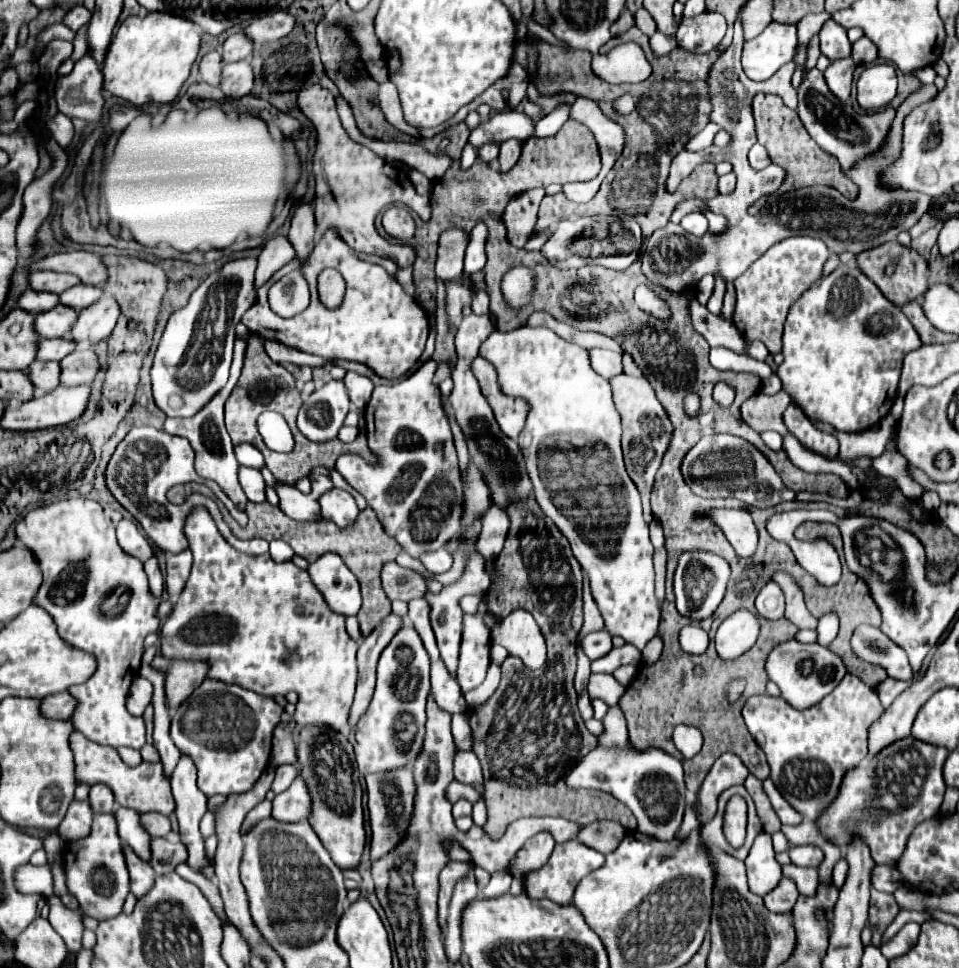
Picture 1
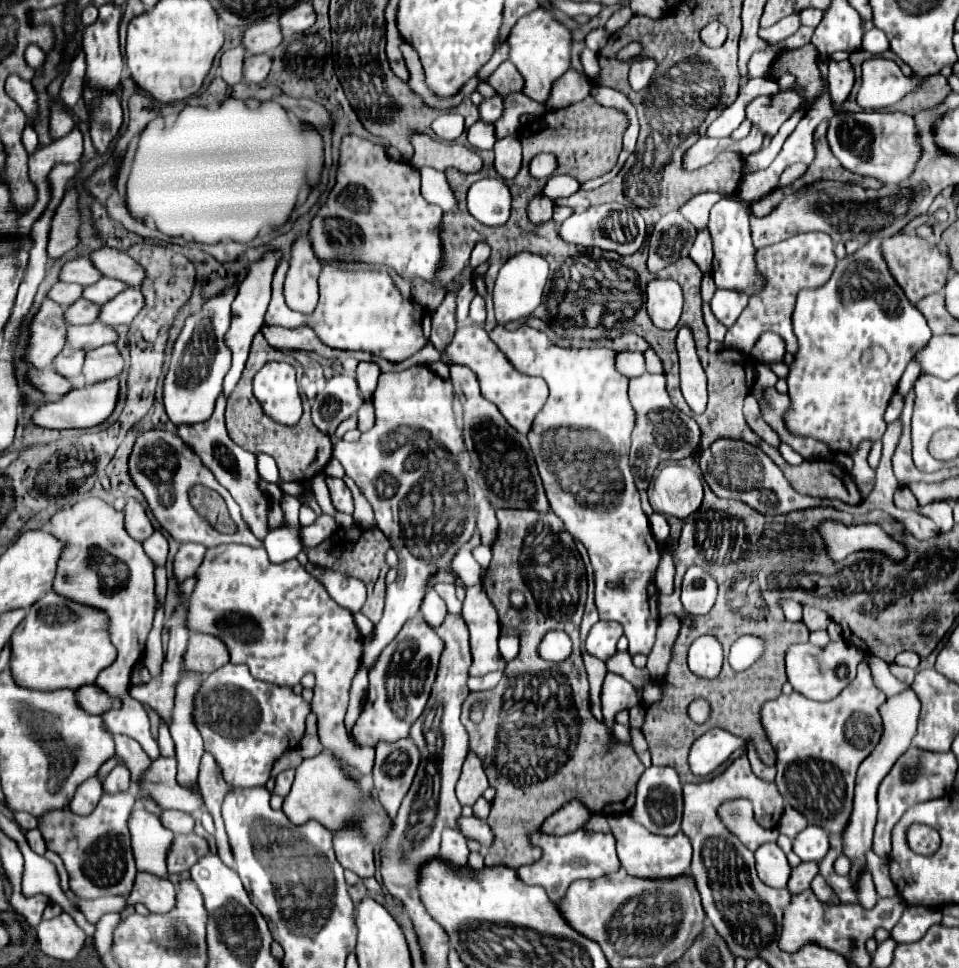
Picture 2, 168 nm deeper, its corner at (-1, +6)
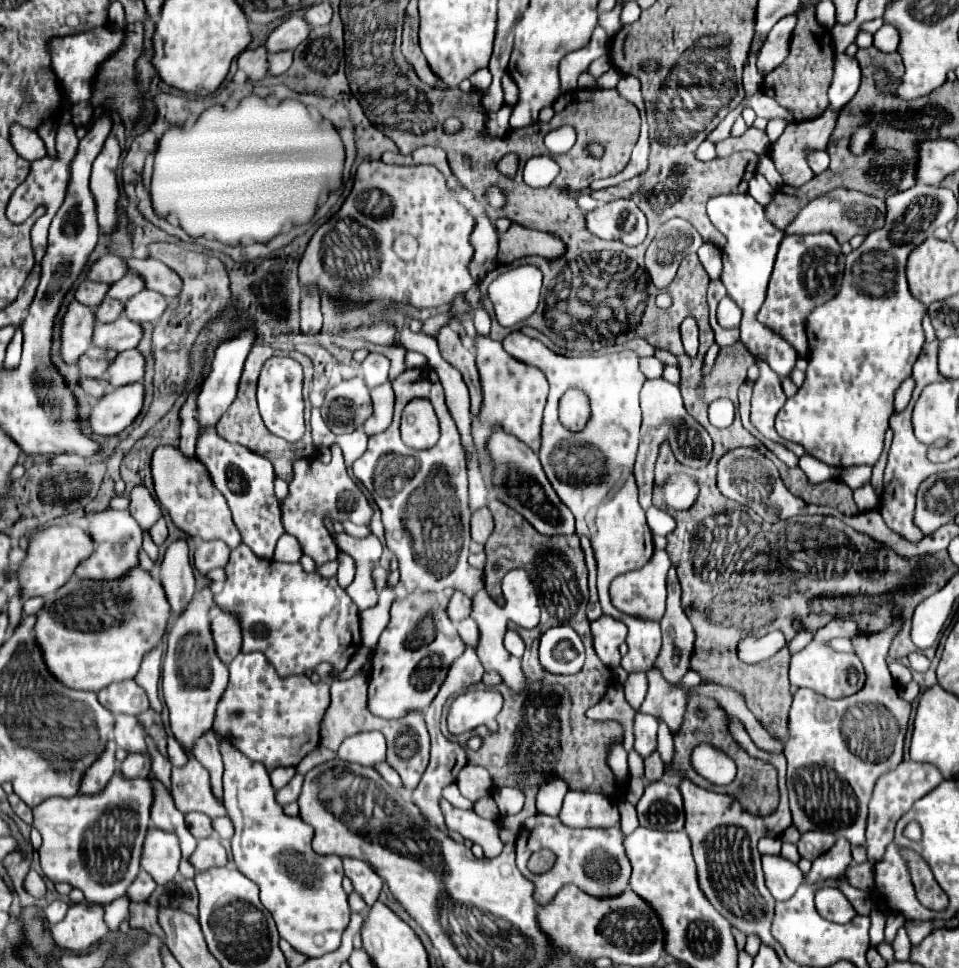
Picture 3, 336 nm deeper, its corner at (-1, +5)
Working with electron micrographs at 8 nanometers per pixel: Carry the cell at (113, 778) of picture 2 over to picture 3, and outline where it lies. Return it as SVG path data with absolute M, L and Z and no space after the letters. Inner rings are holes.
M128 754L128 758L120 764L120 774L124 778L146 778L146 766L150 770L150 758L146 764L146 754Z

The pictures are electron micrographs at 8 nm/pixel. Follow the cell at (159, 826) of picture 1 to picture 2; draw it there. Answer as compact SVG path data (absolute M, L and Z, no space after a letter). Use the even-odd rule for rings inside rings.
M164 811L160 821L172 833L192 833L194 831L194 819L192 819L192 815L182 813L182 811Z

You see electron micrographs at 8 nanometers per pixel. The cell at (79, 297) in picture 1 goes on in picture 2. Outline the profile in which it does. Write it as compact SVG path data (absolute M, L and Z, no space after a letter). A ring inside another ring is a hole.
M102 277L98 283L90 285L84 289L84 297L88 301L94 301L98 305L104 305L106 301L110 301L114 295L122 293L128 285L124 281L118 281L118 279L108 279L108 277Z

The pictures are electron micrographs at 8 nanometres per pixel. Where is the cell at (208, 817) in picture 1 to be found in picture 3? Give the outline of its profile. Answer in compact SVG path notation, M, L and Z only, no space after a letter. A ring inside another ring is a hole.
M226 816L214 818L214 820L212 820L212 826L214 826L214 832L216 832L220 838L224 838L224 840L230 840L230 838L232 838L234 828L232 828L232 822L230 822Z

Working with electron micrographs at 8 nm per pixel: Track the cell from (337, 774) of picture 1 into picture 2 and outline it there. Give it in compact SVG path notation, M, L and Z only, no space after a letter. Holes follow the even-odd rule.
M358 829L340 831L334 835L334 851L336 859L344 869L350 869L358 877L374 877L376 861L374 861L374 849L370 843L362 837Z

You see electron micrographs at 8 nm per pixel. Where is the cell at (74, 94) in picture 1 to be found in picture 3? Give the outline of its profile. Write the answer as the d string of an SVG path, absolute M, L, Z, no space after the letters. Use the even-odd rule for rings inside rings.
M114 134L108 136L104 142L98 158L92 166L92 178L90 178L90 190L96 198L96 210L98 210L98 224L108 234L112 232L118 212L116 212L116 200L118 200L118 182L116 182L116 168L120 160L120 144Z

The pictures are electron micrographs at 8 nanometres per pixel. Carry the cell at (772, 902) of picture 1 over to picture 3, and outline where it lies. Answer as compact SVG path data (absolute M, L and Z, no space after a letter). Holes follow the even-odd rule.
M840 838L826 854L818 856L814 862L812 862L812 868L810 872L806 874L806 884L820 884L828 878L836 878L840 874L846 872L846 868L850 866L852 862L852 856L850 856L850 844Z

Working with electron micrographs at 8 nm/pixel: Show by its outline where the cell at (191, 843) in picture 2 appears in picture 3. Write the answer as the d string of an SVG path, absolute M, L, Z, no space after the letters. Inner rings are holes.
M214 836L202 838L202 840L198 840L198 846L192 852L192 856L188 858L188 862L196 868L196 872L202 872L212 866L226 866L226 850L218 842L218 838L214 838Z

